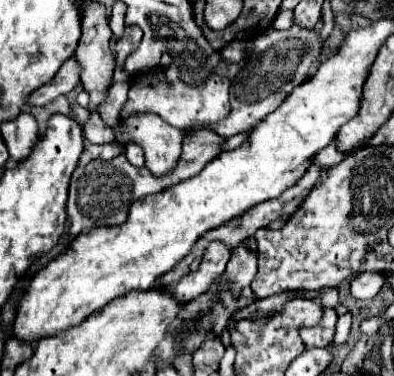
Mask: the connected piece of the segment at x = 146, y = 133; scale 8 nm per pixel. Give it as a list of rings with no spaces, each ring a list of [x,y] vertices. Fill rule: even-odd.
[[[145,113],[129,117],[115,127],[117,141],[133,141],[145,153],[145,167],[153,177],[163,177],[179,163],[183,147],[183,131],[163,123],[157,115]]]

